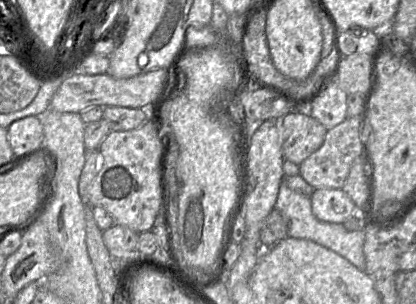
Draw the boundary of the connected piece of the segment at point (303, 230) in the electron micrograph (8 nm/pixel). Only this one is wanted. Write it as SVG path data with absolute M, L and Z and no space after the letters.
M284 178L279 187L275 209L280 211L286 220L289 237L313 241L344 257L359 270L365 271L364 230L347 231L343 224L318 220L312 213L310 197L290 189Z

